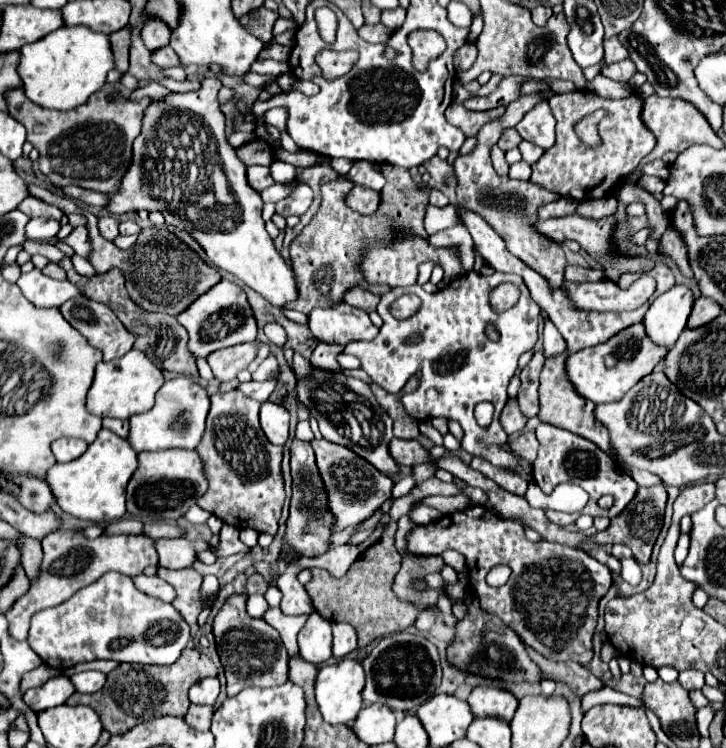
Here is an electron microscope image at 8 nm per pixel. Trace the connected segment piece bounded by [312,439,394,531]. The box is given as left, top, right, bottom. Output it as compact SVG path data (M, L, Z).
M314 439L312 441L314 453L316 453L316 463L320 469L320 475L324 477L324 485L328 489L328 499L330 499L330 509L336 517L336 529L340 531L348 525L356 525L370 517L380 505L390 499L390 489L392 489L392 479L384 477L378 473L378 469L372 469L362 457L352 453L350 449L330 443L326 439Z

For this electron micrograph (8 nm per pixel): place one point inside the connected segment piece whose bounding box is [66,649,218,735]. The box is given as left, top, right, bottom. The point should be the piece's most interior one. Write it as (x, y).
(133, 693)

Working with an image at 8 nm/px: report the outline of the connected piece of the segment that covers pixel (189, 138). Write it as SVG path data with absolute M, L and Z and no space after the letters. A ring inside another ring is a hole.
M208 77L202 81L200 91L196 93L172 93L166 97L166 101L152 103L148 107L148 113L144 113L144 127L142 133L134 141L134 161L128 169L128 173L122 179L120 193L108 195L108 211L112 213L128 213L128 211L160 211L168 225L176 225L180 229L186 229L206 251L208 259L218 267L240 281L244 281L248 287L252 287L256 293L260 293L270 305L284 307L298 297L298 285L296 275L292 267L282 259L282 255L276 251L272 237L264 229L262 219L262 197L248 187L246 181L246 165L236 157L236 151L228 145L224 135L224 115L218 105L218 91L222 83L218 77ZM212 165L220 165L222 173L228 181L228 193L230 201L216 201L214 183L212 183Z

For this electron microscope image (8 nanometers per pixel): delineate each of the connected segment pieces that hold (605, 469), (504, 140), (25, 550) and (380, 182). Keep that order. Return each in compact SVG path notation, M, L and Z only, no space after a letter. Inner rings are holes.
M540 423L536 427L536 437L540 441L540 451L538 451L538 457L536 461L532 463L532 477L534 481L540 485L540 489L548 495L552 493L552 489L558 485L558 483L564 483L564 481L570 481L570 483L576 483L580 485L588 495L588 503L582 511L578 513L556 513L556 511L548 511L546 517L560 525L560 527L566 527L566 525L572 525L578 515L586 513L586 515L592 515L592 517L616 517L624 505L628 505L628 501L632 501L632 497L636 495L636 481L632 481L632 477L628 477L620 467L616 467L608 455L604 455L604 451L600 447L596 447L592 441L580 437L580 435L574 435L570 431L564 431L564 429L558 429L558 427L552 427L548 423ZM602 495L612 495L614 497L614 505L610 509L602 509L598 507L598 499Z
M506 129L506 131L502 133L500 141L498 141L498 147L500 147L502 151L508 151L508 149L518 147L518 143L520 143L520 141L522 141L522 137L518 135L518 131L516 131L516 129Z
M18 537L18 545L20 545L20 551L22 551L22 567L24 567L24 573L26 573L26 577L32 583L32 579L36 579L36 573L40 571L42 547L40 547L38 541L24 539L24 537Z
M358 161L352 165L350 173L346 177L352 177L354 183L360 183L360 185L368 185L376 191L382 191L382 187L386 185L386 177L382 173L378 173L372 163L364 163L364 161Z

